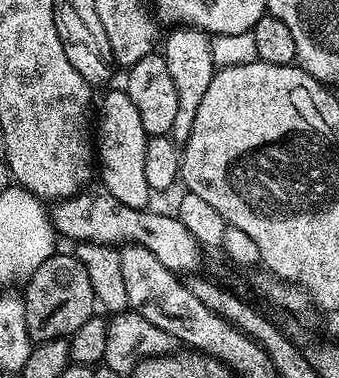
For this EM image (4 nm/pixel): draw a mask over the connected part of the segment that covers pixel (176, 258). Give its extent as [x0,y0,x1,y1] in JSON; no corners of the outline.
[52,188,203,276]

